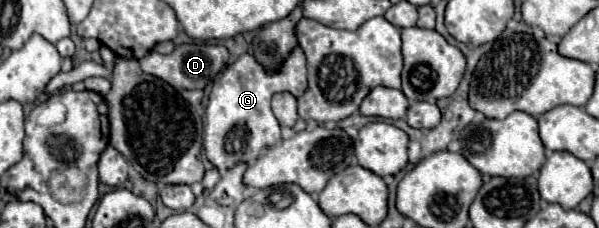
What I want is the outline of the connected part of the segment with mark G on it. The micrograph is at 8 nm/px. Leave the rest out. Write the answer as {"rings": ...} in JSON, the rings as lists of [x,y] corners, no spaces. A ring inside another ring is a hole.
{"rings":[[[299,46],[275,68],[267,70],[253,54],[239,56],[229,64],[221,78],[213,84],[207,100],[205,120],[205,154],[213,166],[235,166],[237,162],[253,160],[263,148],[269,148],[281,140],[281,126],[271,112],[271,96],[277,92],[289,92],[295,98],[307,90],[307,60]]]}

